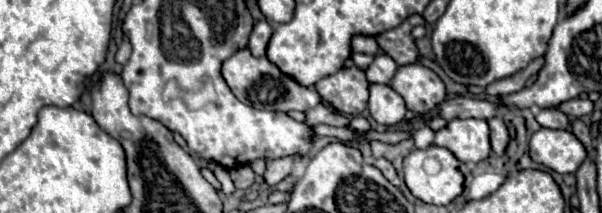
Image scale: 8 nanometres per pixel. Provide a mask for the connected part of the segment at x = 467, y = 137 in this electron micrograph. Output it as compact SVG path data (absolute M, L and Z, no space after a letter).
M476 118L450 120L436 132L434 144L448 148L460 162L482 162L492 150L490 126L486 120Z

